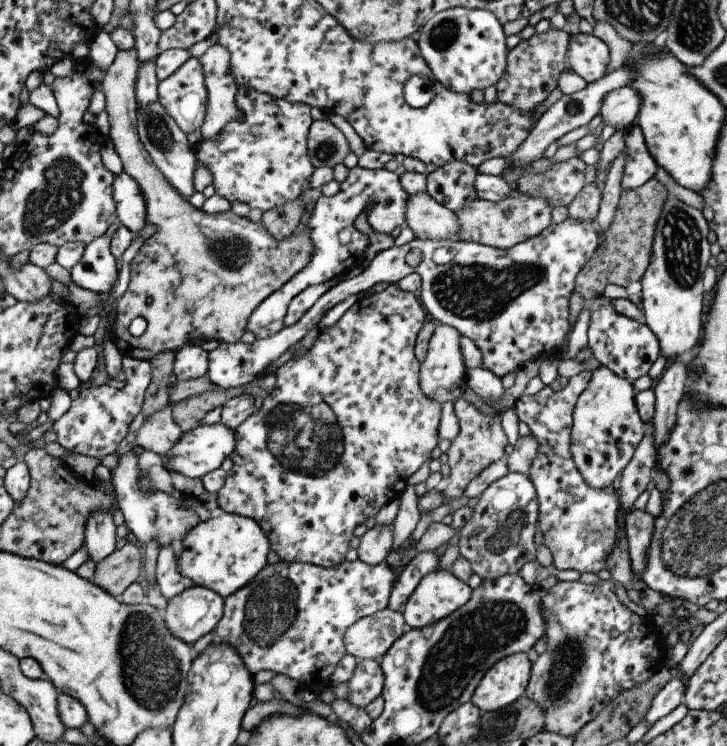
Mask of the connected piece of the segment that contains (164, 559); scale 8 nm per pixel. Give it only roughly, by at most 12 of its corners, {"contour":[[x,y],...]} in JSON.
{"contour":[[172,545],[161,546],[155,578],[168,601],[185,589]]}

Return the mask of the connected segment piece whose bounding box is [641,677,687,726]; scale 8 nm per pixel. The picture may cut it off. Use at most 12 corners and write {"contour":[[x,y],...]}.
{"contour":[[672,677],[651,700],[650,726],[683,704],[687,683]]}

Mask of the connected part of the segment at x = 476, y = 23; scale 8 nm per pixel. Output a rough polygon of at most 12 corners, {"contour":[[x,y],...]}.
{"contour":[[451,8],[421,26],[433,76],[459,93],[497,84],[507,36],[495,14]]}

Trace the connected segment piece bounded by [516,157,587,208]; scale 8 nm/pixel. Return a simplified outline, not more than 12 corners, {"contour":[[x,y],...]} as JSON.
{"contour":[[558,162],[518,181],[525,195],[568,207],[584,188],[586,163]]}

